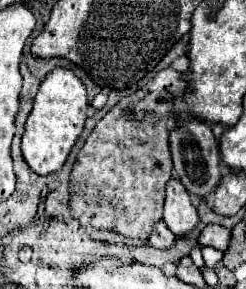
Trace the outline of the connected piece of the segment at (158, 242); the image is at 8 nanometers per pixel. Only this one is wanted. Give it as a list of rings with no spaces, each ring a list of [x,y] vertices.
[[[158,220],[152,228],[152,234],[148,236],[148,242],[154,246],[154,248],[170,248],[174,244],[174,234],[172,230],[168,230],[168,226],[164,226],[164,220]]]

